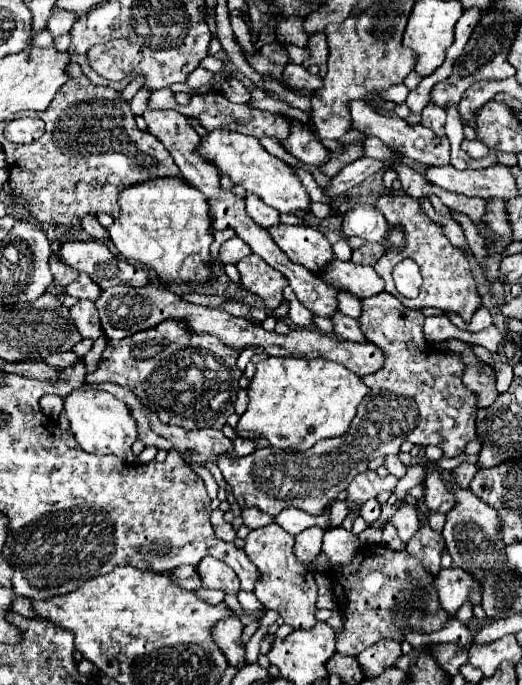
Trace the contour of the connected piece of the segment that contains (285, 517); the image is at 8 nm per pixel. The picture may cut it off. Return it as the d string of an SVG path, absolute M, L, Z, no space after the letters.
M285 508L281 514L275 516L275 523L283 526L285 530L289 530L293 536L299 534L301 528L311 528L311 526L329 528L327 520L329 520L329 512L325 512L321 516L311 516L311 514L305 514L303 510L297 510L297 508Z

